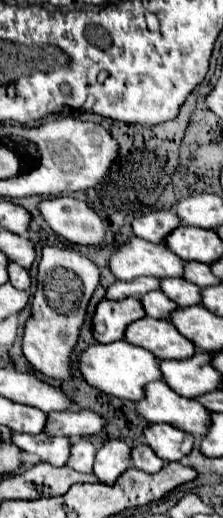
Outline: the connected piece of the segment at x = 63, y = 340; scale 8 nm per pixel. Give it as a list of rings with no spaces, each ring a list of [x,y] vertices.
[[[43,246],[37,266],[37,290],[31,304],[31,316],[23,330],[23,356],[29,364],[55,380],[69,378],[69,360],[77,334],[85,318],[85,308],[99,284],[99,268],[83,254],[67,248]]]

